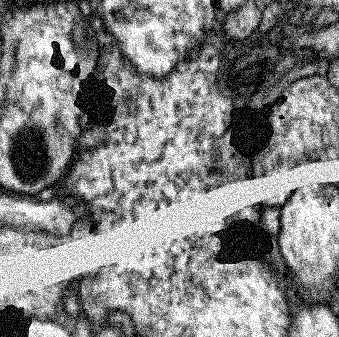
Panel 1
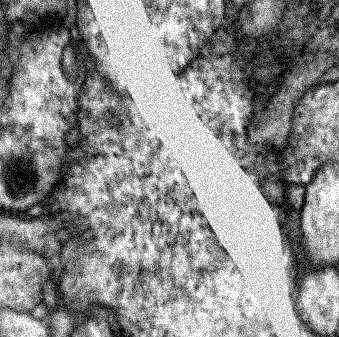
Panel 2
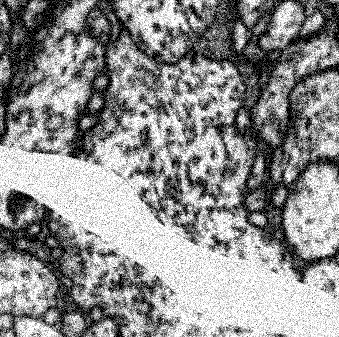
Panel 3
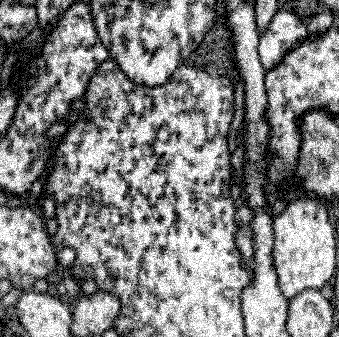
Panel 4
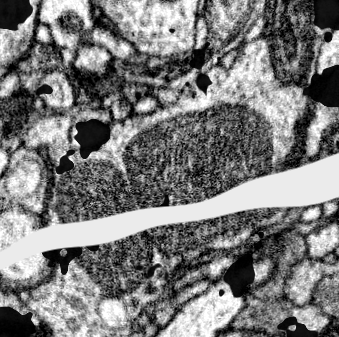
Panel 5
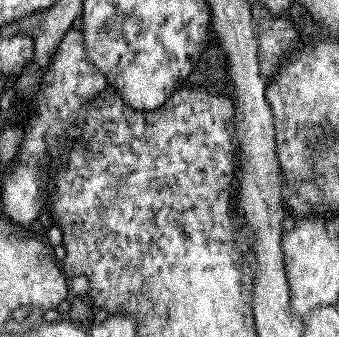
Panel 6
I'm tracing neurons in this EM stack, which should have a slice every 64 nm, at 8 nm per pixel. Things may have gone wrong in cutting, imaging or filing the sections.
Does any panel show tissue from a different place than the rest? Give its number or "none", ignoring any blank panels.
5

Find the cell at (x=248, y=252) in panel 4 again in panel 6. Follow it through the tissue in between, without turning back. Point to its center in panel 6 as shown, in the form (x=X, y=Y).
(x=249, y=260)

